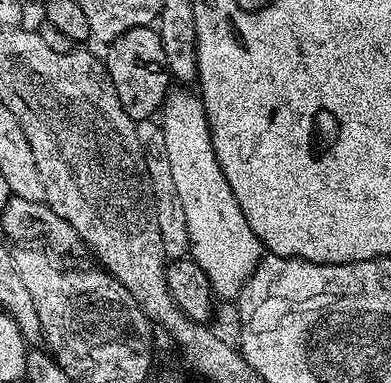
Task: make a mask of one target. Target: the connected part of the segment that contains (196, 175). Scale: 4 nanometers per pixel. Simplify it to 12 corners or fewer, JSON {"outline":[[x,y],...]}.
{"outline":[[172,89],[165,156],[189,257],[235,300],[265,251],[217,164],[203,100]]}

